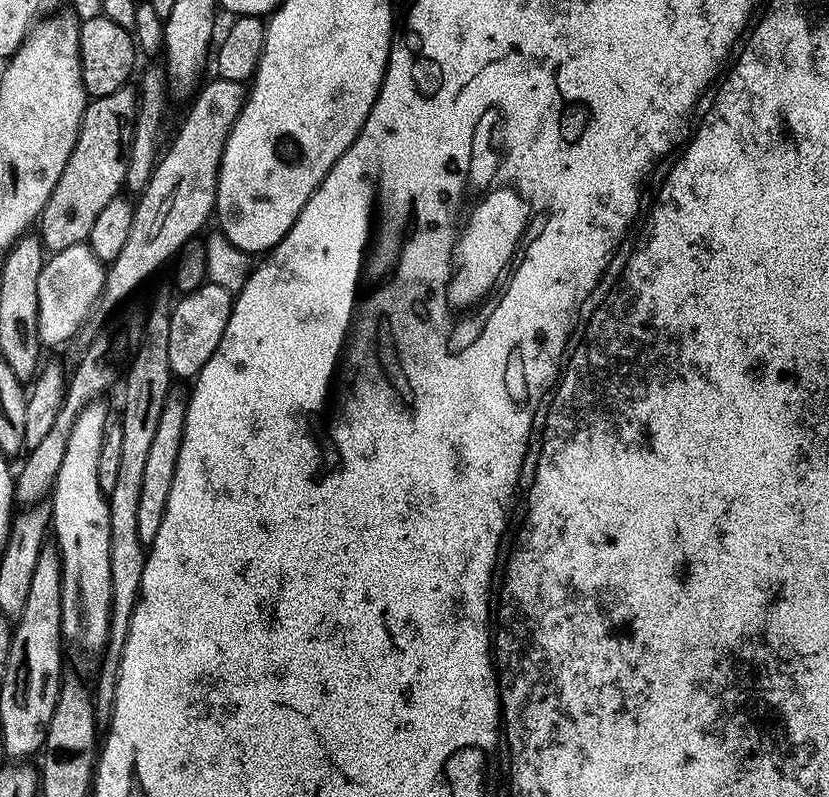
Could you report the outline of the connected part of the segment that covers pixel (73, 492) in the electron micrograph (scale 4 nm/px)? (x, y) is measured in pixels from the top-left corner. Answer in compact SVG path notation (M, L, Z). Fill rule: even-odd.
M93 402L81 409L66 442L66 454L62 454L62 466L58 466L56 483L50 491L51 531L56 531L54 543L60 551L62 566L62 620L60 634L65 641L77 644L84 652L103 653L108 642L110 610L112 609L112 583L110 582L110 514L108 498L98 486L98 454L102 450L104 429L110 423L103 403Z

